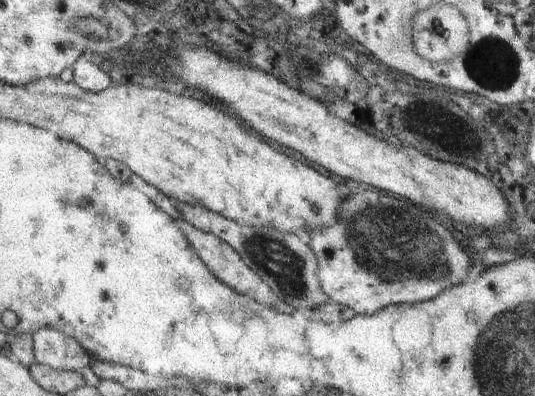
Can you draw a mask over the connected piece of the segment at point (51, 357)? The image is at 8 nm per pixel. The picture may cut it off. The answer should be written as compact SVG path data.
M52 328L33 333L34 363L44 364L56 371L80 372L89 365L89 353L74 339Z

